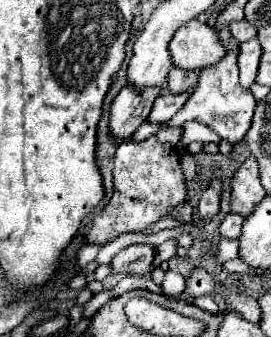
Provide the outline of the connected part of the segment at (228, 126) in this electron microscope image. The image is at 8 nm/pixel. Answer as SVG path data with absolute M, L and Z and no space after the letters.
M231 41L231 51L213 67L203 69L199 83L195 87L195 91L191 93L189 101L183 105L183 109L169 119L169 127L181 127L187 121L199 121L205 123L207 127L211 127L221 139L229 141L231 145L237 145L243 141L243 137L247 135L249 127L251 127L251 117L255 111L255 99L249 93L249 89L241 89L239 81L237 81L239 69L237 69L237 41Z

